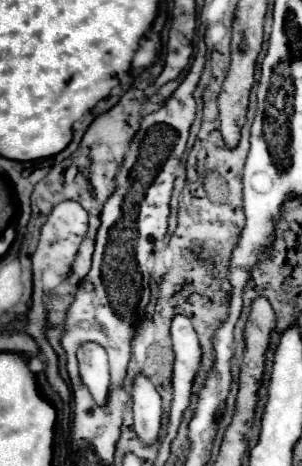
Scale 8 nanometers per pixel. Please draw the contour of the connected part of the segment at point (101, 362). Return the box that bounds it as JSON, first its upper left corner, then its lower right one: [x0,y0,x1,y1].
[77,341,109,403]

